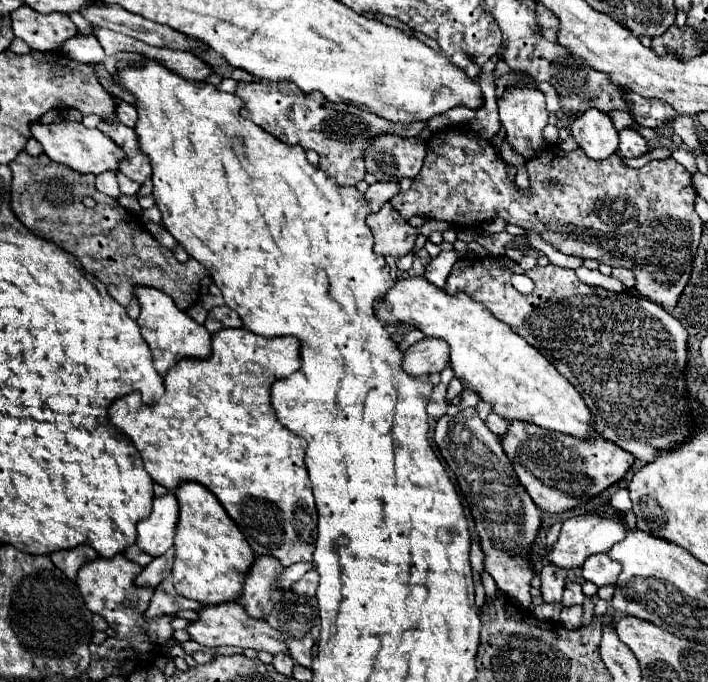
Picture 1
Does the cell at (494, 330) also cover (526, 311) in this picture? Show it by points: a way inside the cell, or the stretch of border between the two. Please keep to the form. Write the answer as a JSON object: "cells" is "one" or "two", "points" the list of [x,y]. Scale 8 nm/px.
{"cells":"two","points":[[453,295],[459,292],[466,293],[474,301],[483,303],[502,323],[509,325],[520,337],[523,337],[550,361]]}

